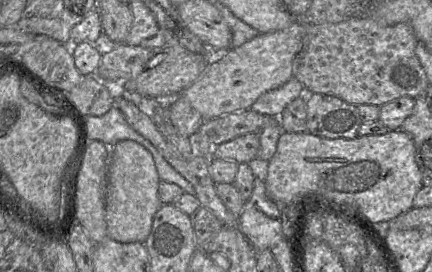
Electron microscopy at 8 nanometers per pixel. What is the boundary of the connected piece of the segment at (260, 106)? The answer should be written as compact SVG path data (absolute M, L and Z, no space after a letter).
M293 76L282 86L261 95L250 109L269 117L280 117L284 109L293 100L304 94L304 86Z

